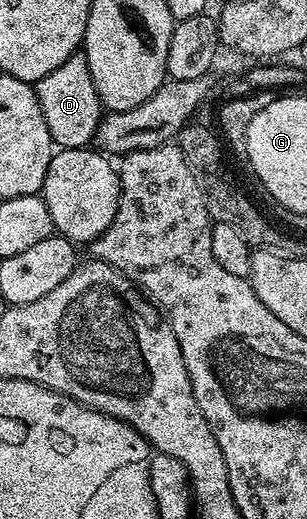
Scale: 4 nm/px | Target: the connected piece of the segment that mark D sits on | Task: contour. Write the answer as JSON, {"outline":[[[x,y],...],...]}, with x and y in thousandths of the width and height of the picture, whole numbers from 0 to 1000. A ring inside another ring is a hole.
{"outline":[[[264,100],[225,108],[199,131],[173,131],[160,146],[111,160],[114,183],[134,200],[160,262],[182,283],[208,289],[267,289],[309,270],[329,225],[329,198],[316,170],[303,170],[303,146],[290,146],[283,110]]]}

